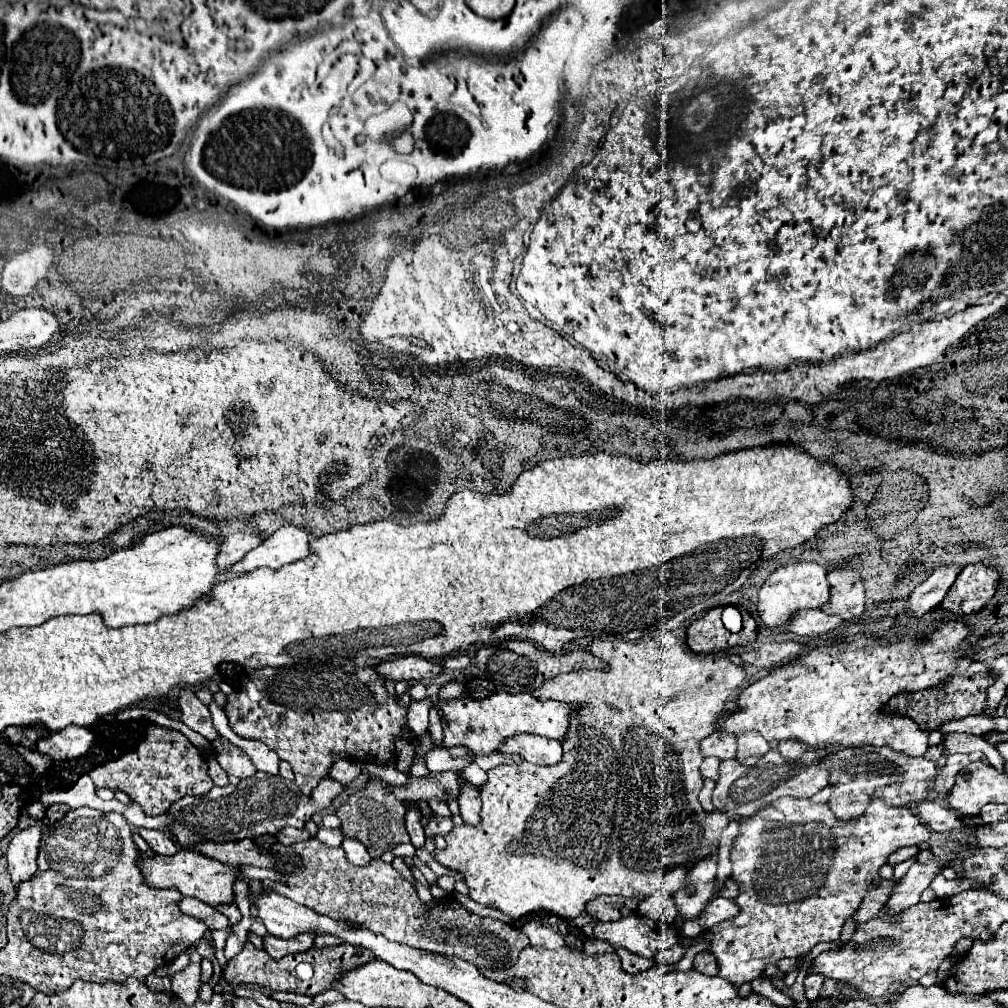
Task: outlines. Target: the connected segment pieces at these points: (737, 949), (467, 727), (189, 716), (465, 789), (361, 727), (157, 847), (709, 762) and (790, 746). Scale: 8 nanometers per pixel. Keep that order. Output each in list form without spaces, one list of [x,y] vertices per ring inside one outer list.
[[[781,797],[751,817],[735,815],[735,821],[739,821],[739,833],[731,849],[731,879],[741,887],[741,895],[735,899],[741,913],[713,925],[707,935],[711,937],[709,949],[717,957],[719,977],[733,981],[737,987],[759,977],[767,963],[777,963],[783,957],[797,959],[807,955],[819,941],[839,939],[843,923],[859,909],[873,881],[877,885],[879,869],[887,863],[887,857],[899,847],[917,845],[931,837],[929,827],[917,821],[911,809],[893,807],[881,799],[873,799],[865,813],[853,821],[839,821],[827,803],[795,797]]]
[[[493,693],[485,699],[471,699],[471,697],[457,697],[457,699],[441,699],[439,695],[431,697],[431,705],[441,713],[445,719],[443,727],[443,747],[451,749],[455,745],[467,747],[473,753],[491,753],[503,739],[531,733],[549,739],[559,739],[565,735],[569,713],[573,707],[563,707],[561,701],[537,701],[529,693]]]
[[[181,689],[179,707],[181,707],[181,713],[183,713],[183,723],[187,727],[201,733],[209,741],[217,739],[219,733],[215,731],[215,727],[211,723],[211,713],[209,713],[207,705],[203,705],[191,689]]]
[[[459,773],[459,809],[463,815],[463,821],[467,825],[479,825],[479,811],[481,811],[481,799],[479,799],[479,789],[467,783],[463,773]]]
[[[329,657],[325,661],[301,661],[289,667],[265,667],[255,669],[241,689],[227,697],[225,713],[231,729],[243,739],[263,741],[283,761],[293,767],[297,787],[309,797],[321,779],[329,777],[329,769],[335,761],[351,759],[359,763],[389,765],[395,761],[395,739],[403,737],[415,741],[407,729],[407,707],[385,689],[385,679],[377,675],[369,663],[361,665],[345,657]]]
[[[139,829],[139,835],[147,841],[147,845],[157,855],[173,855],[173,853],[177,853],[177,845],[173,845],[173,841],[171,841],[169,833],[165,833],[165,829],[161,829],[161,831]]]
[[[707,757],[707,759],[701,763],[701,777],[703,777],[703,779],[717,781],[717,779],[719,779],[719,765],[721,765],[721,759],[717,759],[717,757]]]
[[[797,739],[779,741],[779,753],[789,761],[797,761],[805,751],[807,751],[807,745],[803,741],[797,741]]]

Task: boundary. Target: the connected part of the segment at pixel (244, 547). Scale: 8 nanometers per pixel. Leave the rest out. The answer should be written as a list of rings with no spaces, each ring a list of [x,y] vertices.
[[[235,533],[225,537],[225,541],[221,543],[221,553],[217,557],[217,563],[221,565],[221,569],[227,569],[231,565],[235,565],[237,561],[241,561],[245,557],[245,553],[249,553],[249,549],[255,549],[257,545],[261,545],[265,541],[263,535],[257,533]]]

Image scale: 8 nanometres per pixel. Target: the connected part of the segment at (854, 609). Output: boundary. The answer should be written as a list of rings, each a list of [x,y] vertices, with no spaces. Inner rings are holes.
[[[835,569],[827,573],[831,587],[829,601],[821,607],[829,615],[837,615],[843,621],[857,621],[861,617],[861,607],[865,599],[865,589],[861,575],[853,569]]]

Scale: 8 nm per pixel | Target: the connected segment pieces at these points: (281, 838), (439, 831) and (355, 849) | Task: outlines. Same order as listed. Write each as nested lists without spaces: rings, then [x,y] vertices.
[[[289,827],[289,829],[283,829],[283,833],[277,835],[277,841],[283,843],[283,845],[293,845],[293,843],[303,841],[307,837],[311,837],[307,829],[293,829],[293,827]]]
[[[433,813],[433,817],[429,819],[429,823],[427,823],[427,827],[425,827],[425,835],[427,835],[427,837],[445,835],[445,833],[449,833],[451,827],[453,827],[451,817],[441,817],[441,815]]]
[[[345,837],[343,839],[343,845],[341,845],[347,853],[347,859],[353,863],[353,865],[367,865],[371,861],[365,845],[359,841],[359,839],[353,839],[353,837]]]

